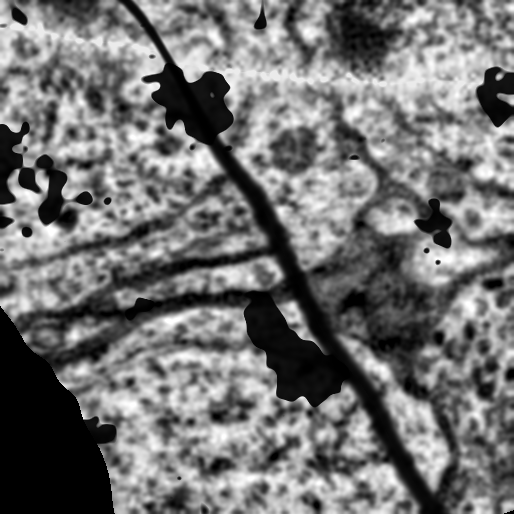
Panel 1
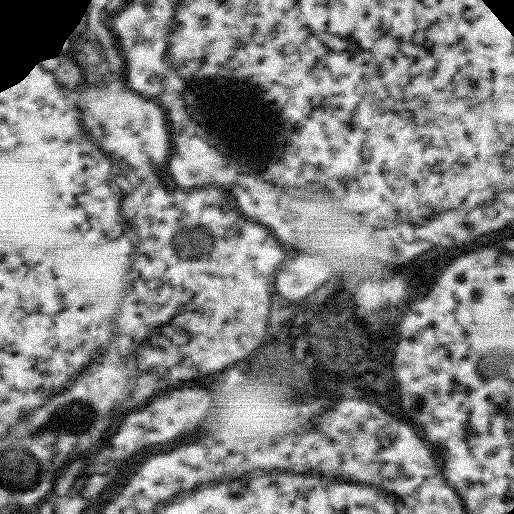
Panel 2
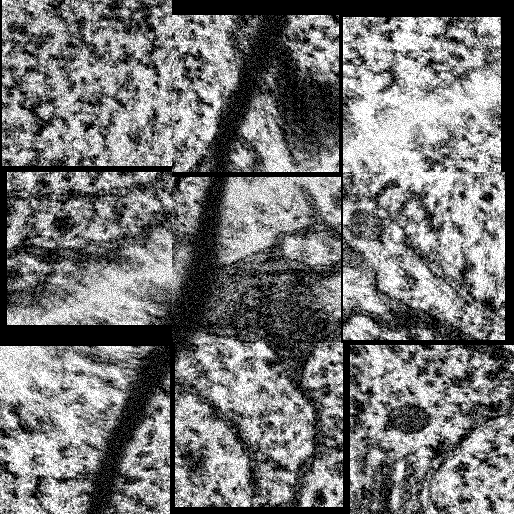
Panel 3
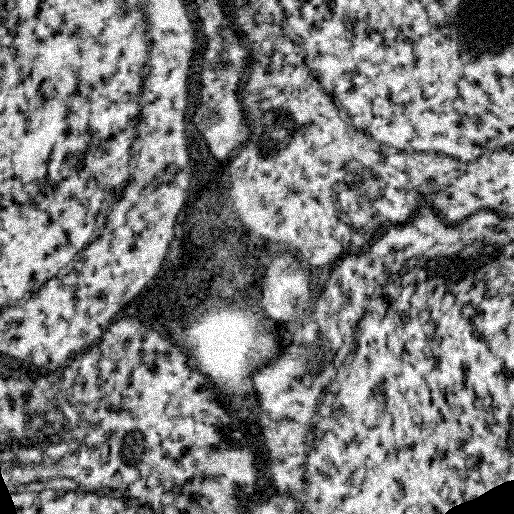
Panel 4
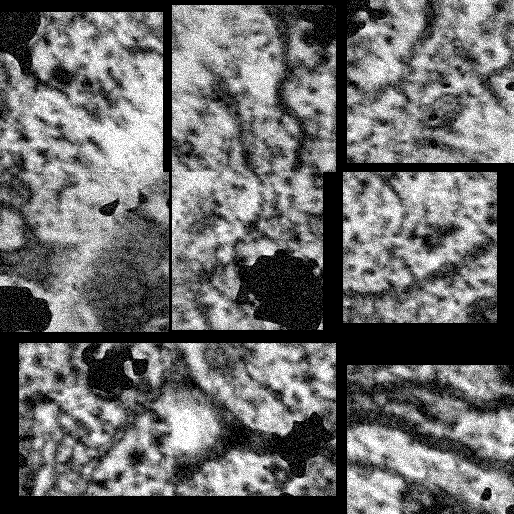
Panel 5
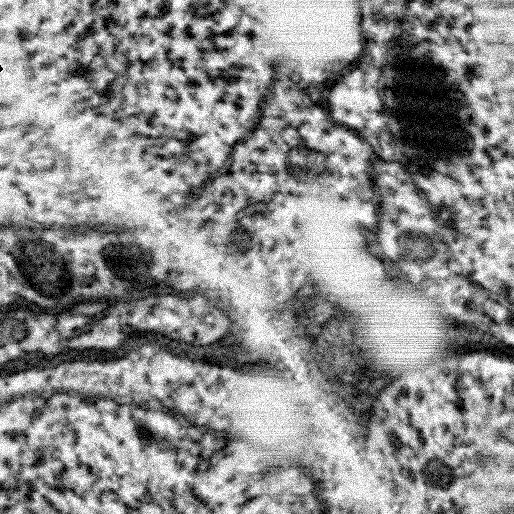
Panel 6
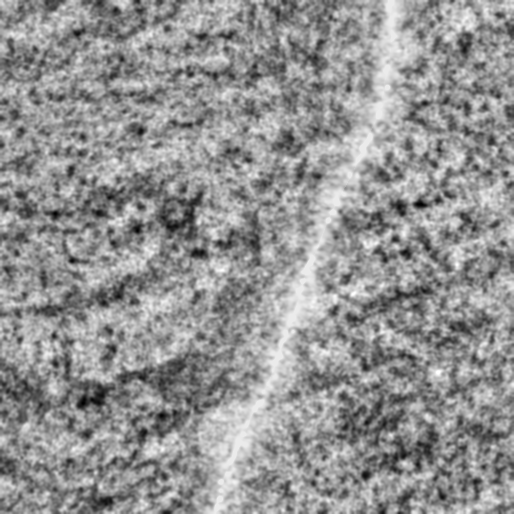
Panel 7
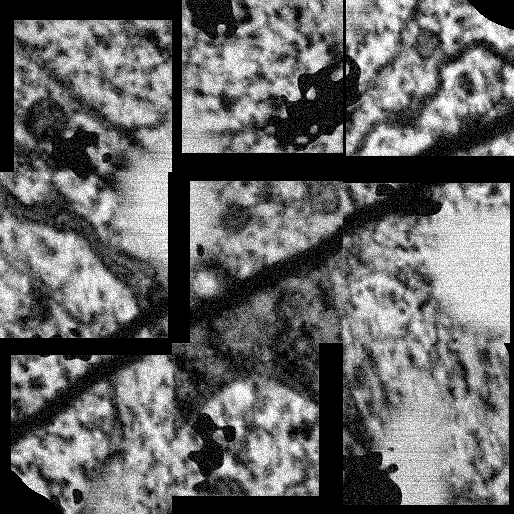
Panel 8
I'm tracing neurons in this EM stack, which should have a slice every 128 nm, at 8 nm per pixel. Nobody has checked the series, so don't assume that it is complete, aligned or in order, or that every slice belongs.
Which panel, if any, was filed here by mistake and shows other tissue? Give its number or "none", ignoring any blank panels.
none

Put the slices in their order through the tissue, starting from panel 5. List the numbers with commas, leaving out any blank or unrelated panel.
5, 7, 4, 1, 3, 2, 6, 8

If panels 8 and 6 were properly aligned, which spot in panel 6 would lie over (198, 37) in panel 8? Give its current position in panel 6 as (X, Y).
(120, 119)

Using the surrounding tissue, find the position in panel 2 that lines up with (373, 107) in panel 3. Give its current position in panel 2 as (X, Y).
(287, 76)

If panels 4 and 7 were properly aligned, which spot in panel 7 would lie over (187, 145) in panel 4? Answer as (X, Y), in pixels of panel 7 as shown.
(241, 227)

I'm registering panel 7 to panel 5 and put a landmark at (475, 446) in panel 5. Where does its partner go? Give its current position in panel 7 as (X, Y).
(269, 191)

